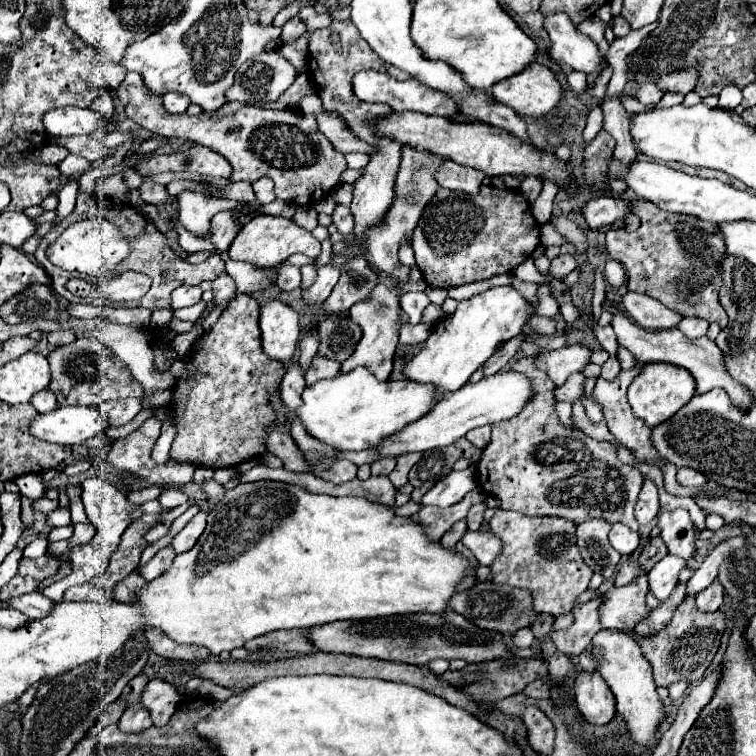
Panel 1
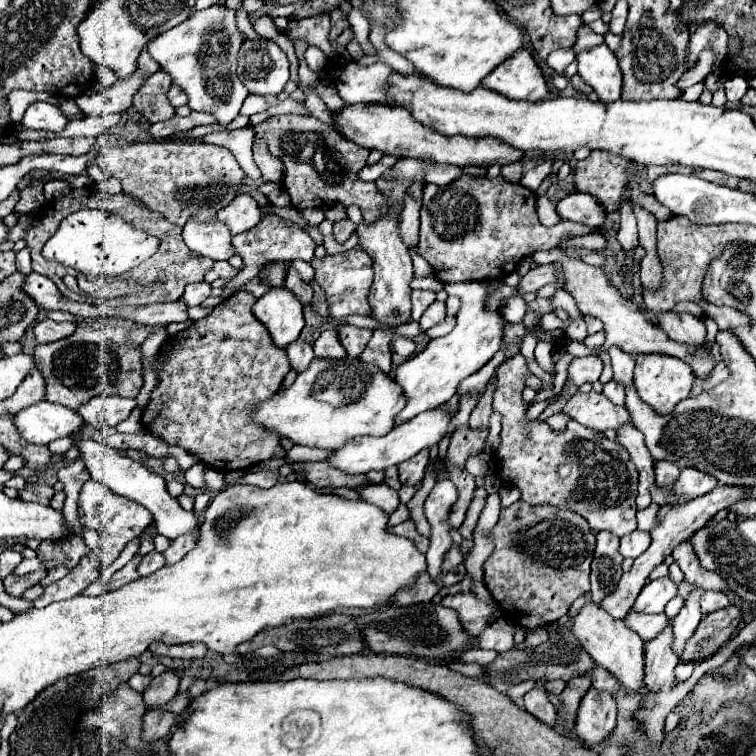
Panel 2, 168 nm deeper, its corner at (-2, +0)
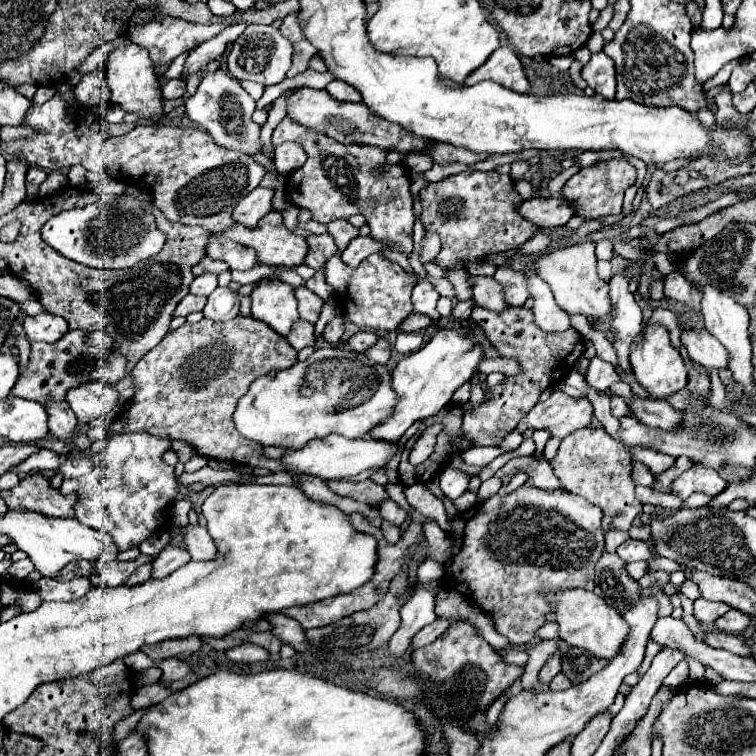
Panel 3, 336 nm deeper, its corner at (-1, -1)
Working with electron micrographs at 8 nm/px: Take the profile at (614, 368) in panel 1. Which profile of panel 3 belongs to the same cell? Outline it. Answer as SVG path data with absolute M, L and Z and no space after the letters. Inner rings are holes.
M612 394L612 396L610 396L610 404L612 404L612 414L614 414L616 418L622 418L622 416L626 416L626 414L630 412L626 400L624 400L622 396L618 396L618 394Z

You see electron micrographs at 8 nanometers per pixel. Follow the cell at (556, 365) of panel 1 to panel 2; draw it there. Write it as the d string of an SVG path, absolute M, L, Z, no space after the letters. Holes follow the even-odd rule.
M587 355L587 357L573 359L571 365L569 365L569 377L575 381L577 387L581 387L583 383L599 381L601 371L603 371L603 363L597 355Z

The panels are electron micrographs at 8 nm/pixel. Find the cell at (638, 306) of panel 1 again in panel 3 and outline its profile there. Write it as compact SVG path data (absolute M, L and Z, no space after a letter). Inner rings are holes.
M688 328L682 330L680 336L688 356L704 366L704 368L726 368L728 366L728 352L726 348L704 328Z

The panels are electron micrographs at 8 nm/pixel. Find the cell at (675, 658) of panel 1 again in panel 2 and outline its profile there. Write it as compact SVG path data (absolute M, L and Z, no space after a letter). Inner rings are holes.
M735 605L719 609L717 613L709 613L699 623L697 633L689 639L689 645L685 647L681 659L695 663L709 659L725 641L731 639L739 621L741 621L741 611Z

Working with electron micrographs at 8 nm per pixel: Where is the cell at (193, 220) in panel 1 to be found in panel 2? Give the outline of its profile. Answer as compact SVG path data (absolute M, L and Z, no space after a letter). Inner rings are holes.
M191 219L183 227L183 241L191 251L209 257L213 261L231 259L235 255L235 249L231 245L231 233L227 225L219 221L199 223Z

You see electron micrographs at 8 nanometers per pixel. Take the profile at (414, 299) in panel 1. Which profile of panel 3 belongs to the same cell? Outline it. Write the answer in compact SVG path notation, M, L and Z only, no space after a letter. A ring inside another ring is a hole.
M420 280L414 290L412 290L412 306L414 312L418 314L426 314L432 320L440 320L440 314L436 310L436 302L438 302L438 292L434 290L434 286L428 280Z

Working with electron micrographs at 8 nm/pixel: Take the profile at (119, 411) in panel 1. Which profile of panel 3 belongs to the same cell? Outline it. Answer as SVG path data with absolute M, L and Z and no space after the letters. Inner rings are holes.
M88 382L66 394L66 402L78 416L80 424L88 424L104 414L110 414L118 400L118 390L104 382Z

